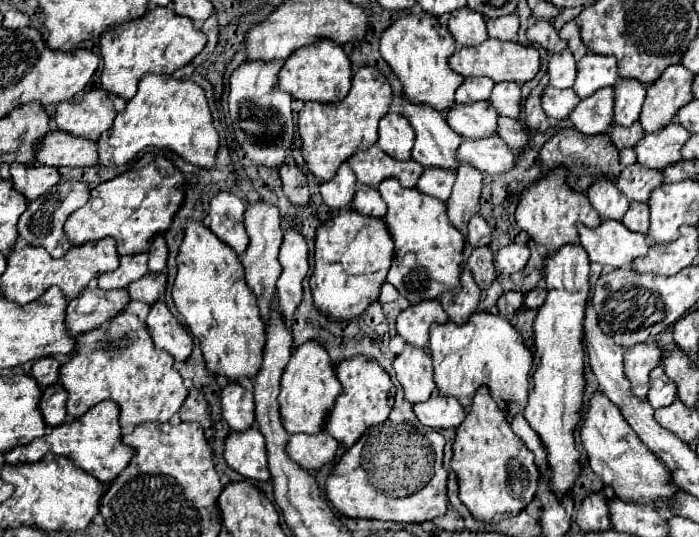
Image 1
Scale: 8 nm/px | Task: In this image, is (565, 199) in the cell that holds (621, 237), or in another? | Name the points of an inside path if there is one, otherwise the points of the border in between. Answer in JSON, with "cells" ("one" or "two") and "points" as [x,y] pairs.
{"cells":"two","points":[[579,244],[579,233],[577,226],[579,226],[579,224],[582,224],[589,228],[596,228],[602,224],[603,220]]}

